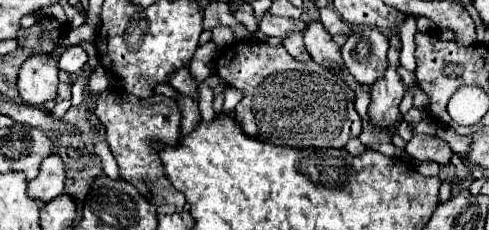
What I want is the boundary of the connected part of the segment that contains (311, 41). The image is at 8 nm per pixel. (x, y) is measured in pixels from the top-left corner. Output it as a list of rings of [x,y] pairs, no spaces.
[[[315,20],[315,22],[307,22],[305,30],[303,30],[303,38],[305,38],[305,48],[311,54],[311,58],[317,64],[323,64],[325,60],[337,62],[341,64],[341,52],[339,46],[333,42],[331,34],[325,30],[325,26]]]

